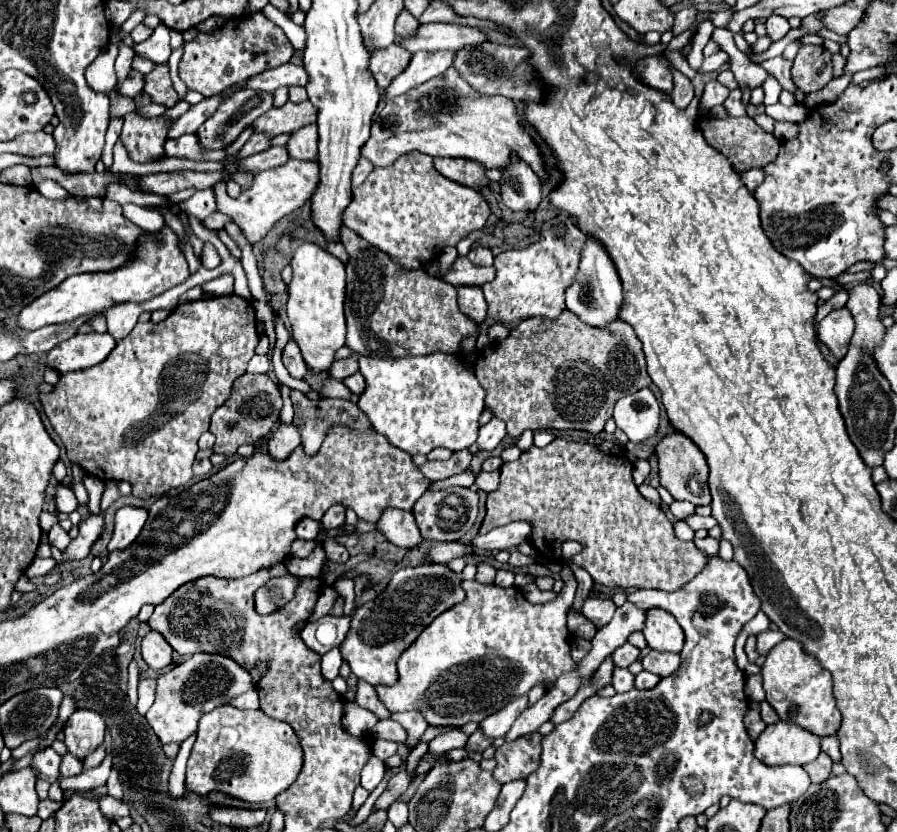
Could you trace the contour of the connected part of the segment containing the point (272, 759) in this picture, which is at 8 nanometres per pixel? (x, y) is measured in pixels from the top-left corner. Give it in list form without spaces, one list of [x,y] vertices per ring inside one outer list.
[[[220,706],[198,722],[198,736],[188,758],[186,786],[200,796],[220,790],[246,802],[268,802],[296,782],[302,766],[304,752],[292,726],[268,718],[262,710]]]

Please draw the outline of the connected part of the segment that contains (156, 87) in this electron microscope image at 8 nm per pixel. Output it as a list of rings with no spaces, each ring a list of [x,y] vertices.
[[[158,64],[150,74],[146,74],[146,84],[144,92],[152,96],[154,102],[174,106],[178,102],[178,94],[172,86],[170,74],[168,74],[168,64]]]

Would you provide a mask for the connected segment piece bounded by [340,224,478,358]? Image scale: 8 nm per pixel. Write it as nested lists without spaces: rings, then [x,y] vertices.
[[[340,226],[340,242],[348,252],[346,262],[346,322],[348,336],[346,346],[372,358],[404,358],[404,356],[428,356],[434,352],[460,354],[462,340],[478,332],[478,324],[460,312],[456,304],[456,288],[440,278],[430,276],[426,270],[404,270],[386,252],[370,246],[348,226]]]

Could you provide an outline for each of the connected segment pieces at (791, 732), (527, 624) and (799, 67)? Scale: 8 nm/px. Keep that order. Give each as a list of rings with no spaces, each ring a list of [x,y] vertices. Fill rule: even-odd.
[[[776,722],[766,726],[766,730],[756,740],[754,756],[766,766],[804,766],[816,760],[820,754],[820,738],[800,730],[796,724]]]
[[[568,566],[562,567],[560,576],[565,586],[556,600],[548,604],[530,604],[516,586],[502,588],[496,584],[462,580],[466,592],[464,602],[442,612],[416,642],[404,650],[398,662],[400,682],[396,682],[396,686],[376,686],[378,698],[390,712],[420,710],[430,726],[460,728],[468,722],[482,722],[486,716],[496,714],[514,698],[526,696],[536,684],[544,684],[544,688],[550,690],[558,676],[576,672],[576,662],[570,656],[572,634],[566,628],[566,610],[574,601],[578,583]]]
[[[814,44],[800,46],[792,64],[794,84],[804,94],[808,94],[824,88],[832,78],[834,74],[832,74],[830,52],[824,46],[814,46]]]

